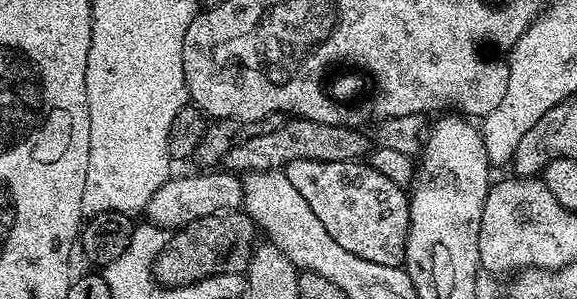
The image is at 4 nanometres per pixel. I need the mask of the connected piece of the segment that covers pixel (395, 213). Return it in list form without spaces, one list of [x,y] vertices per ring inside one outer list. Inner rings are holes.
[[[297,160],[288,166],[288,175],[304,202],[316,210],[316,218],[324,222],[324,230],[328,230],[340,246],[349,248],[360,258],[368,258],[368,262],[380,262],[384,266],[399,266],[407,259],[410,197],[403,185],[384,178],[380,170],[358,160]]]

